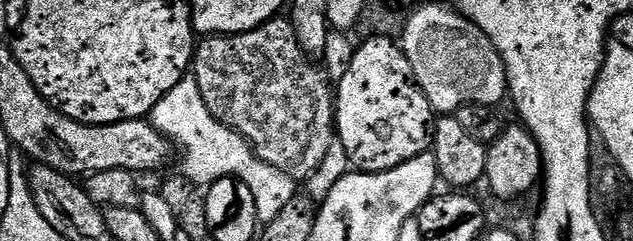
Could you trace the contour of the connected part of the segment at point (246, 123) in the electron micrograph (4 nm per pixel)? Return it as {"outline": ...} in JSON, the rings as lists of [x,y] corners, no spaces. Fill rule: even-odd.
{"outline":[[[272,18],[263,23],[263,30],[255,28],[255,34],[243,32],[243,38],[235,38],[232,34],[213,34],[200,41],[195,52],[195,68],[215,68],[209,72],[229,74],[229,84],[219,86],[219,96],[211,96],[202,90],[205,105],[213,109],[218,120],[232,126],[245,137],[251,134],[255,142],[251,146],[259,146],[257,155],[290,173],[313,172],[326,163],[323,154],[331,154],[335,144],[335,88],[329,80],[316,68],[314,61],[303,60],[306,49],[302,44],[295,44],[297,29],[287,26],[287,18]]]}

